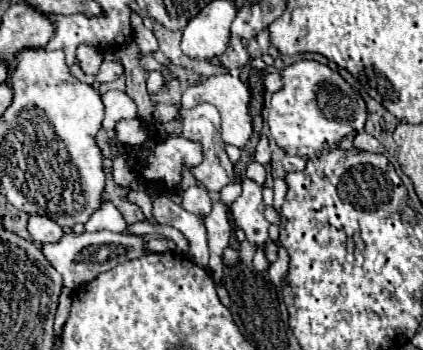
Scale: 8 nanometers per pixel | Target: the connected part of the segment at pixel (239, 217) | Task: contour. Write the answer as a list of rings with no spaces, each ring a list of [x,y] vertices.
[[[244,178],[242,180],[242,194],[230,204],[230,212],[234,224],[244,230],[246,240],[262,246],[268,240],[270,222],[264,218],[264,200],[262,200],[262,184]]]

